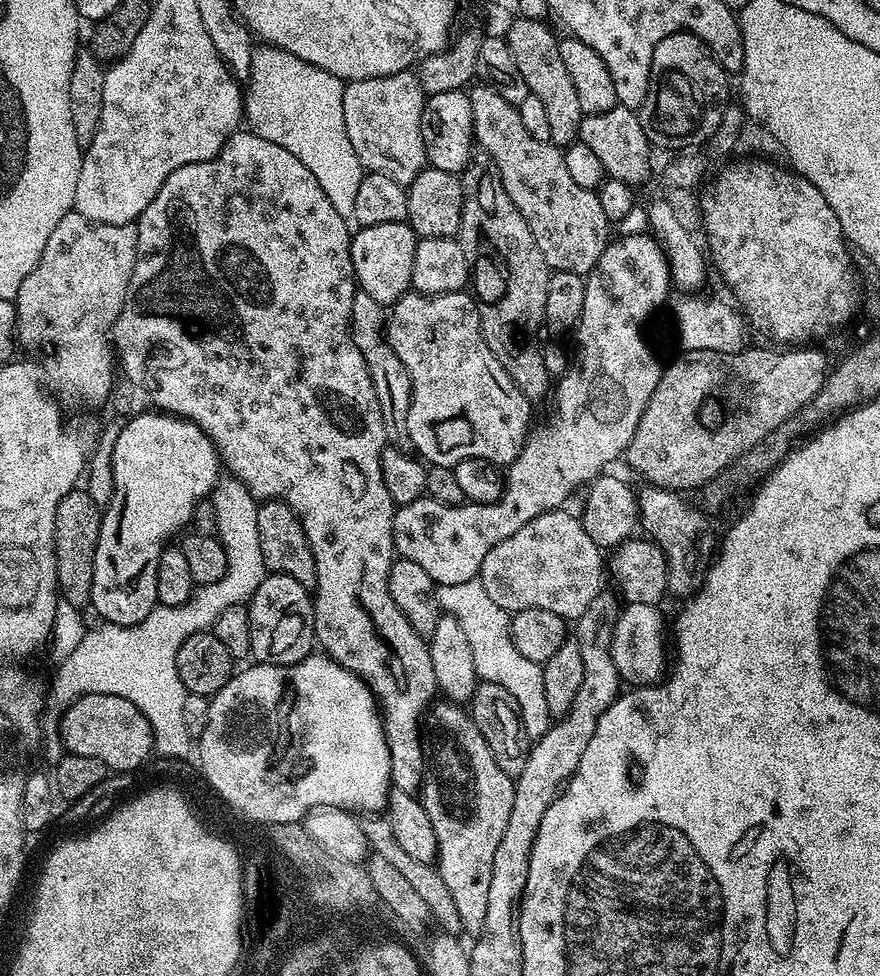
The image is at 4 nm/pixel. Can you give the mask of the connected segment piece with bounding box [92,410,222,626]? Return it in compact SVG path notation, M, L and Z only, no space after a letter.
M159 410L147 411L126 419L114 445L113 497L102 512L94 557L92 600L108 600L107 623L118 626L134 626L158 607L158 562L164 549L169 547L171 540L168 539L179 537L189 527L187 524L191 522L196 507L211 497L213 488L222 479L220 453L193 420Z

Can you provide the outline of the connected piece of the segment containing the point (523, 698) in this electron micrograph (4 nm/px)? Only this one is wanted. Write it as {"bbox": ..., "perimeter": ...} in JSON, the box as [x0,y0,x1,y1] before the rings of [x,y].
{"bbox":[436,578,554,742],"perimeter":[[[479,578],[470,582],[458,582],[457,584],[442,584],[436,589],[436,597],[440,599],[440,607],[447,615],[456,616],[458,622],[462,622],[462,630],[466,633],[466,639],[470,641],[470,650],[474,653],[474,670],[480,680],[493,680],[498,682],[510,694],[510,698],[516,703],[516,711],[520,714],[520,721],[524,723],[524,732],[529,741],[535,742],[540,739],[546,730],[552,727],[554,717],[550,710],[546,710],[546,690],[542,687],[543,667],[523,654],[518,654],[518,646],[514,646],[514,638],[510,634],[512,617],[506,609],[498,606],[486,594],[486,589]]]}

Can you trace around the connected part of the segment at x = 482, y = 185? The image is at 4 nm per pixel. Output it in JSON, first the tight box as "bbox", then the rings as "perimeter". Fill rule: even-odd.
{"bbox":[458,162,554,402],"perimeter":[[[490,162],[483,163],[469,164],[460,176],[464,197],[458,239],[470,261],[470,292],[480,315],[480,333],[484,335],[490,350],[494,350],[498,362],[502,362],[506,374],[510,374],[518,390],[522,390],[529,402],[537,402],[536,400],[542,399],[547,392],[549,395],[554,384],[554,377],[546,368],[541,345],[536,345],[536,335],[542,332],[544,322],[550,269],[546,258],[542,258],[542,250],[538,250],[538,242],[534,242],[534,234],[530,234],[530,226],[526,226],[526,218],[522,218],[518,206],[510,202],[510,194],[506,194],[506,186],[502,186],[498,170]]]}

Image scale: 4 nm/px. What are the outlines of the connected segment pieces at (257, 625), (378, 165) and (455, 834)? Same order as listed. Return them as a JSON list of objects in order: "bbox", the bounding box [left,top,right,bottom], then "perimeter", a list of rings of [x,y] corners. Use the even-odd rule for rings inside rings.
[{"bbox":[247,572,316,664],"perimeter":[[[273,572],[265,575],[259,581],[254,594],[247,601],[248,613],[250,614],[250,653],[253,661],[262,664],[296,664],[300,660],[313,655],[316,644],[316,610],[314,596],[309,589],[302,586],[302,582],[294,582],[286,574]]]},{"bbox":[342,70,426,186],"perimeter":[[[412,70],[345,83],[342,118],[346,118],[346,134],[350,138],[350,146],[354,146],[354,154],[358,154],[360,163],[368,172],[381,172],[405,186],[412,184],[414,178],[418,178],[418,174],[426,167],[420,125],[425,99],[426,93],[420,89],[420,80]]]},{"bbox":[422,698,516,938],"perimeter":[[[440,698],[429,707],[426,713],[426,732],[433,736],[426,744],[426,767],[424,770],[424,782],[422,785],[422,799],[426,806],[426,814],[430,814],[430,822],[434,825],[434,834],[438,838],[438,850],[436,851],[435,865],[442,874],[442,882],[450,890],[450,895],[454,897],[454,906],[458,909],[458,918],[460,919],[461,929],[466,933],[469,932],[472,938],[479,935],[485,925],[486,902],[490,895],[490,869],[494,867],[494,850],[498,850],[498,842],[502,842],[502,830],[506,830],[506,822],[510,819],[510,806],[514,806],[514,790],[516,785],[513,777],[507,776],[506,773],[494,762],[494,754],[490,754],[490,746],[486,746],[486,738],[482,738],[482,730],[472,721],[471,715],[464,712],[459,703],[453,702],[447,698]]]}]

